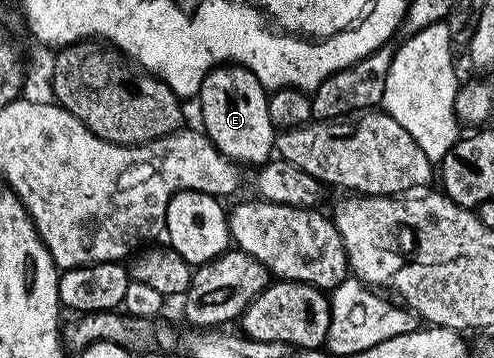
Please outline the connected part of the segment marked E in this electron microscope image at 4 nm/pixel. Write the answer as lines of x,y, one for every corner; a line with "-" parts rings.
230,63
217,65
211,69
209,75
205,75
199,88
197,104
199,104
199,113
203,116
202,132
207,134
219,153
240,167
246,167
246,165
258,167
266,165
268,161
272,160
277,131
273,127
273,123
269,123
268,96
268,90
264,89
251,69

